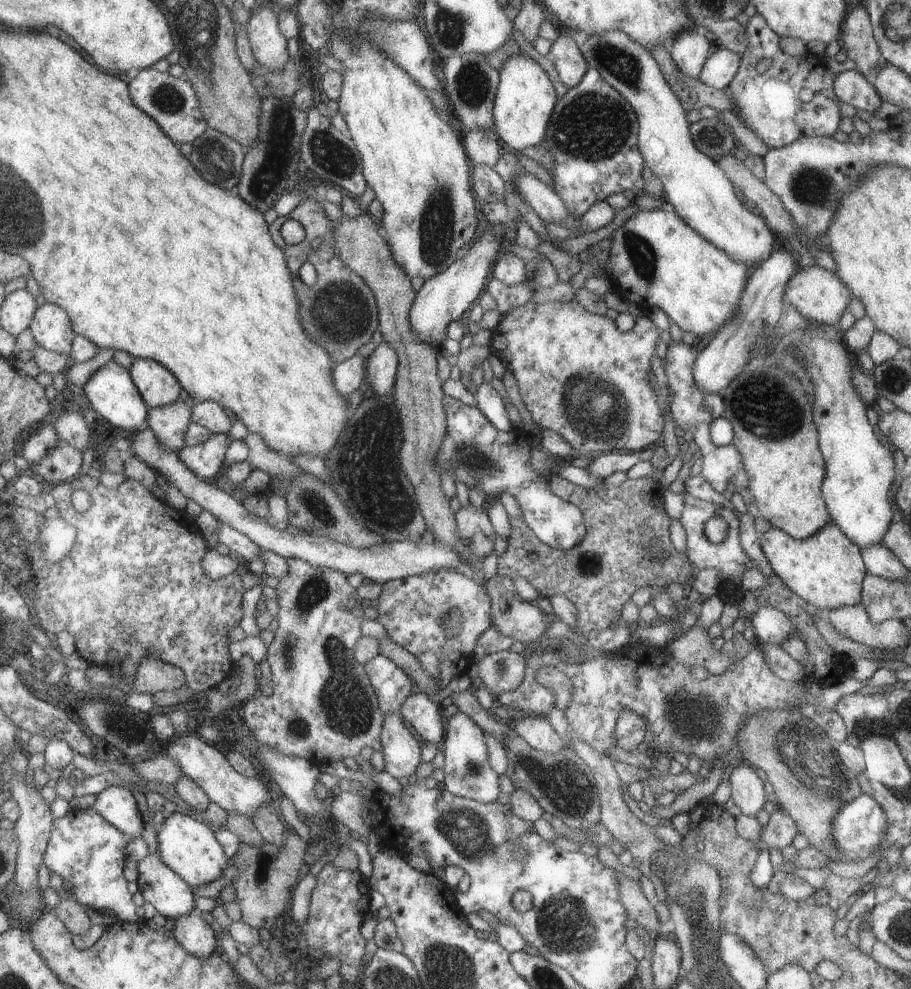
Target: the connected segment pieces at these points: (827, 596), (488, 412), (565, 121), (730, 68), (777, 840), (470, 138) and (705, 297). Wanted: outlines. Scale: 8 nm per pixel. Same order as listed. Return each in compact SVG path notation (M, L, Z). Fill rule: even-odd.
M835 523L824 524L801 540L794 539L781 529L770 527L759 534L759 542L772 571L787 589L803 599L809 607L826 613L837 607L860 604L861 581L867 573L860 548Z
M483 381L476 388L474 398L476 407L497 430L508 431L512 428L503 402L489 382Z
M587 69L575 86L556 98L539 144L552 158L547 186L556 192L573 217L580 217L594 202L617 192L631 190L641 194L644 160L637 141L638 122L630 104L595 69ZM617 168L623 168L623 172Z
M713 45L696 78L714 89L727 88L740 65L740 56L723 46Z
M776 808L769 816L768 821L762 826L760 840L769 849L781 850L792 844L793 837L798 828L795 821L783 810Z
M494 130L462 132L461 141L467 158L474 165L492 167L499 158L499 138Z
M637 209L609 236L610 251L606 274L610 277L612 293L621 301L633 302L643 313L657 307L667 313L671 323L695 336L716 333L734 313L750 270L715 248L708 240L689 228L672 209Z

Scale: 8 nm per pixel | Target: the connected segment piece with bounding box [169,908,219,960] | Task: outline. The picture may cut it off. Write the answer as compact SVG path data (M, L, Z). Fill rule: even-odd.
M194 908L190 913L178 916L169 925L172 936L179 946L187 954L203 960L218 950L219 939L209 925L200 918L200 913Z

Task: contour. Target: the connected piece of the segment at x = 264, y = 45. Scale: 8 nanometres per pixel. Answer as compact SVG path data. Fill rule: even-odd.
M254 6L246 22L246 31L254 59L262 67L279 72L288 61L286 38L279 32L277 11Z

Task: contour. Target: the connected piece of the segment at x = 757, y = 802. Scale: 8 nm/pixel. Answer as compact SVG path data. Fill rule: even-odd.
M745 761L737 763L728 776L730 798L741 813L755 816L765 800L763 783L755 773L755 768Z

